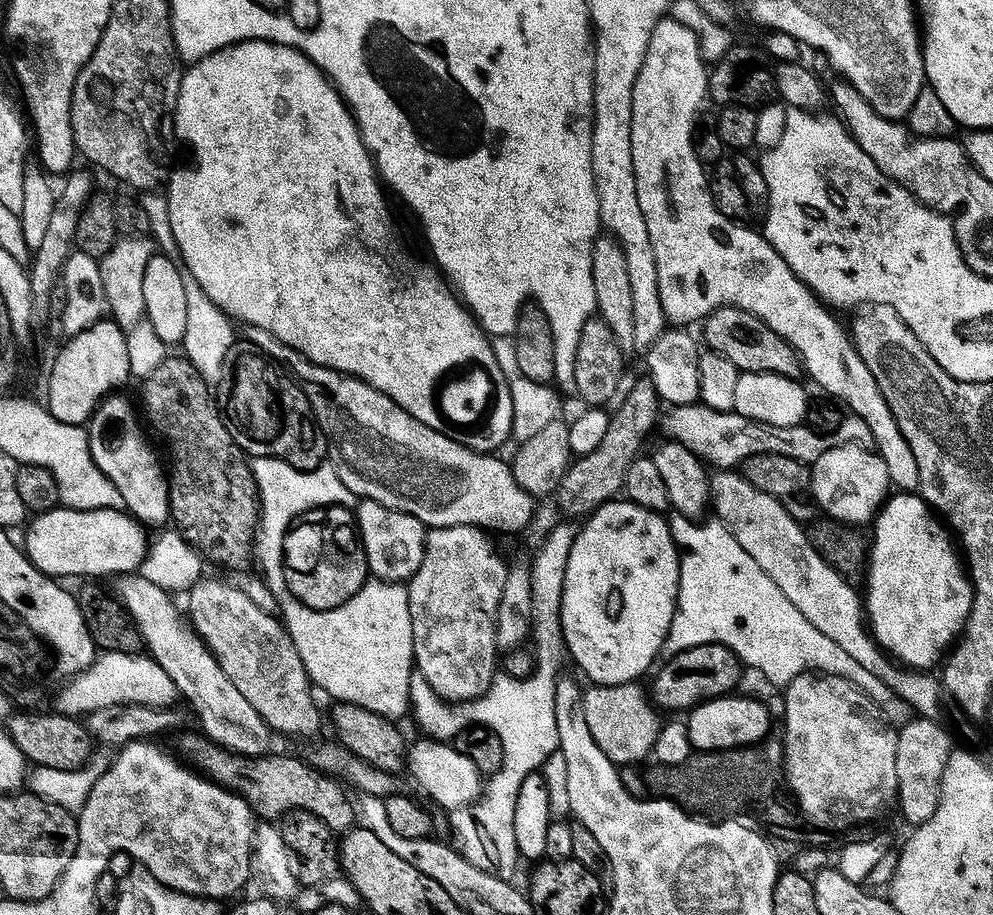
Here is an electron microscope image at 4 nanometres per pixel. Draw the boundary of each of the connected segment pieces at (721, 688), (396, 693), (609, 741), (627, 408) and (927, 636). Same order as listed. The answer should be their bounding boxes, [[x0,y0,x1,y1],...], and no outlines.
[[650,644,742,710],[260,547,414,722],[580,683,661,764],[555,378,658,518],[866,491,972,670]]

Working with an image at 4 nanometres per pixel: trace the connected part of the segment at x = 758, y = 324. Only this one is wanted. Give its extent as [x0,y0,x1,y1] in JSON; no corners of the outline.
[702,306,802,378]

